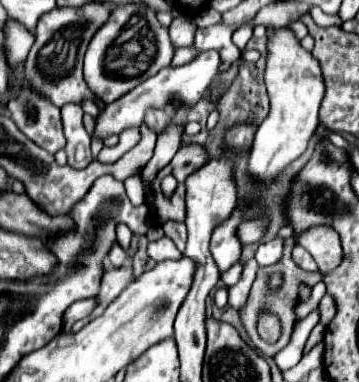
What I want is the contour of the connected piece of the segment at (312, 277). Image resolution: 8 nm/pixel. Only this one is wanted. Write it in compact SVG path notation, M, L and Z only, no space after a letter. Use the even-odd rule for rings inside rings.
M292 237L284 239L284 255L282 255L282 259L280 259L278 263L270 265L270 267L260 267L260 269L258 269L258 277L256 277L256 281L253 282L250 289L248 301L246 301L246 305L240 309L240 321L242 321L242 325L244 325L246 333L248 333L248 337L252 339L256 351L260 351L264 357L266 357L266 355L276 355L280 349L284 349L284 347L290 343L292 331L294 331L294 325L296 325L296 305L300 303L300 285L314 287L314 285L322 279L320 273L308 273L308 271L304 271L304 269L300 269L300 267L294 265L294 261L292 261L292 257L290 257L292 247L294 247L294 239L292 239ZM278 271L283 273L283 282L279 288L271 290L268 284L270 273L278 273ZM262 311L277 314L277 316L282 319L284 333L282 333L280 341L274 343L274 345L264 343L264 341L258 337L258 333L256 333L256 317L259 317L259 313Z

